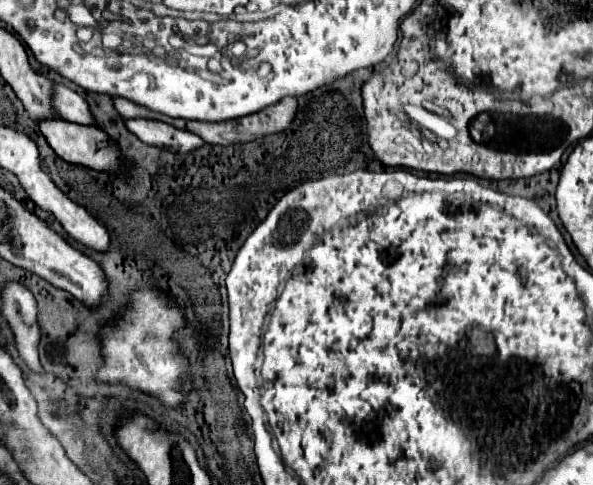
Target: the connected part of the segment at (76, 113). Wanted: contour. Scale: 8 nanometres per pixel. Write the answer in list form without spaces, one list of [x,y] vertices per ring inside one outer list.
[[[53,84],[51,106],[63,120],[77,124],[93,124],[91,112],[87,112],[87,102],[77,92],[73,92],[63,84]]]

